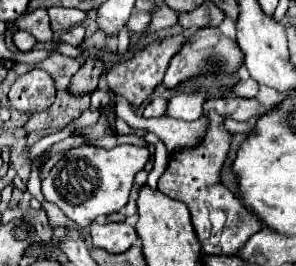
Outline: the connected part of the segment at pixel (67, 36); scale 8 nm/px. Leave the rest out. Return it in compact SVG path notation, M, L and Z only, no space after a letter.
M74 26L74 28L70 28L68 32L62 34L62 40L68 42L68 44L76 44L76 46L80 46L82 40L84 40L84 26Z

